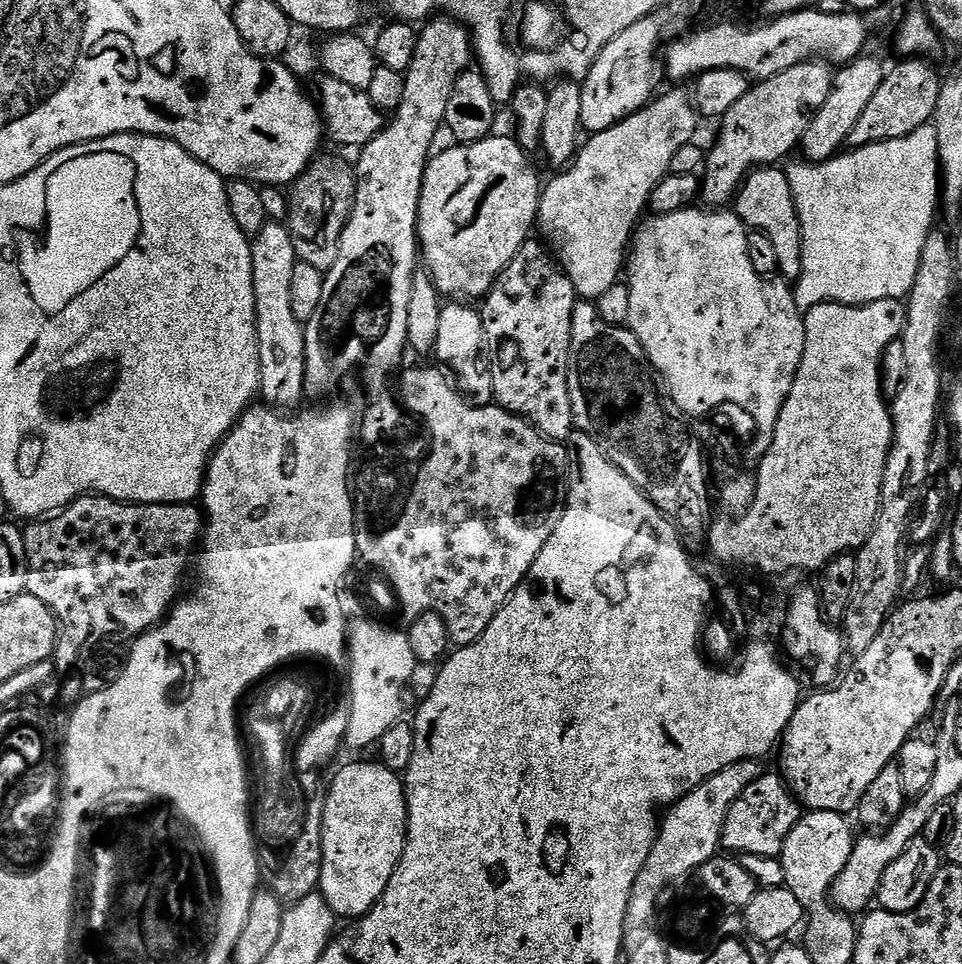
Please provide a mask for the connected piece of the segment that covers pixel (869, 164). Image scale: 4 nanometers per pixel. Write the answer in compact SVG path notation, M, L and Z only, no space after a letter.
M923 124L918 130L914 130L914 134L906 134L906 138L883 140L870 146L844 150L839 156L834 156L831 160L821 164L799 163L793 168L787 169L790 190L794 194L794 202L802 226L802 270L800 271L800 279L794 284L797 306L801 310L807 310L815 304L869 304L879 300L903 301L907 297L908 291L914 286L914 278L918 274L918 262L922 258L922 246L926 246L928 233L934 228L932 215L935 212L937 215L938 205L942 200L938 134L935 127L932 124Z

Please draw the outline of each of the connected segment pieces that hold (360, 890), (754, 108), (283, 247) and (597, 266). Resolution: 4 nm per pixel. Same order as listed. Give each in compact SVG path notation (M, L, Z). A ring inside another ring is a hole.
M379 762L348 764L326 788L322 878L318 889L337 917L366 915L382 898L408 841L404 781Z
M807 60L798 66L790 66L790 70L782 70L782 74L774 74L770 78L753 83L734 106L719 121L720 133L716 136L716 145L706 152L706 159L702 169L702 200L708 206L724 206L733 199L740 190L740 185L748 177L748 173L757 168L776 166L793 151L800 147L802 134L806 134L806 126L810 126L812 116L820 109L822 102L832 89L833 65L822 60Z
M269 222L263 224L260 233L251 237L252 246L252 282L254 302L256 303L256 349L260 359L259 399L265 405L275 406L280 410L292 410L300 399L305 399L304 375L306 374L306 342L304 341L304 324L294 318L294 309L290 307L290 281L294 266L298 263L292 235L288 233L287 223Z
M687 91L684 92L668 92L665 96L657 95L645 108L640 108L633 116L628 116L622 122L618 122L610 130L602 130L595 133L591 138L583 141L582 147L577 151L575 160L568 165L567 168L557 171L554 177L549 183L545 183L543 190L541 191L539 200L539 214L536 216L538 232L544 236L543 241L549 248L549 251L553 254L553 257L564 269L565 274L571 280L571 284L574 286L577 295L588 302L594 302L598 300L602 294L610 290L614 284L619 281L621 277L628 249L630 246L631 236L634 233L640 217L638 216L647 209L648 200L650 194L653 192L654 186L664 176L670 173L670 158L674 158L674 154L678 154L678 150L682 150L682 146L693 143L697 139L696 137L696 120L698 121L698 113L692 106L692 102Z

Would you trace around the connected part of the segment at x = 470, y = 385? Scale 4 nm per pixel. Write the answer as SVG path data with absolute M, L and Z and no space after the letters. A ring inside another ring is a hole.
M448 302L441 307L438 318L438 342L434 356L435 359L441 360L439 363L449 373L456 372L455 379L458 381L458 391L465 400L472 404L490 404L494 400L492 381L486 375L485 365L484 368L480 365L480 356L482 360L482 353L486 348L484 317L477 309L475 312L472 308L475 307L468 302Z

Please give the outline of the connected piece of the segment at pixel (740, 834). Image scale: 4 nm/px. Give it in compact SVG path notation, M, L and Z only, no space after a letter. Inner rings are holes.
M765 771L757 780L750 782L750 786L738 794L738 802L730 806L730 814L726 814L726 826L722 826L720 839L725 853L779 857L790 830L794 830L800 820L802 805L792 795L783 775L773 772Z

